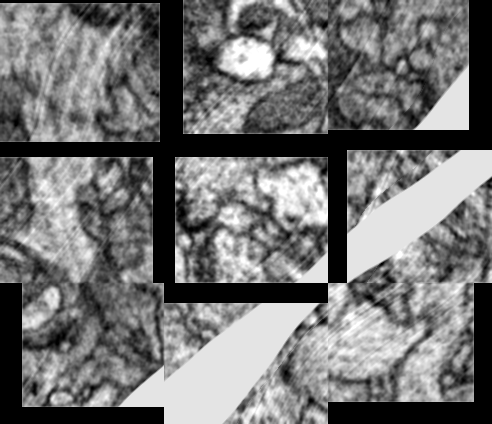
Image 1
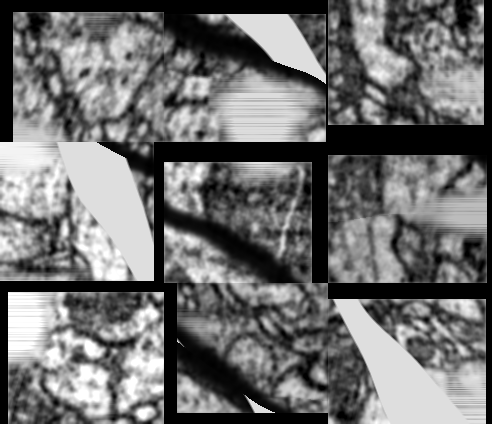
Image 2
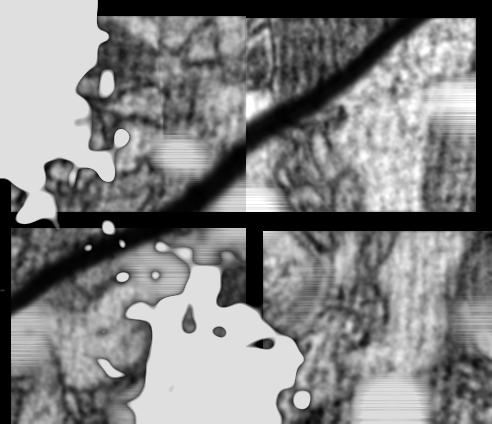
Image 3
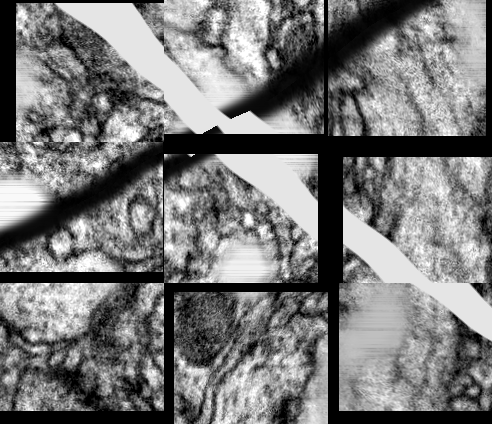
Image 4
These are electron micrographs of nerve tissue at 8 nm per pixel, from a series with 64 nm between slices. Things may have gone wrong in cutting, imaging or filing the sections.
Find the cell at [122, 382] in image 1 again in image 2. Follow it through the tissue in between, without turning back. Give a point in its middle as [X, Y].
[376, 116]

